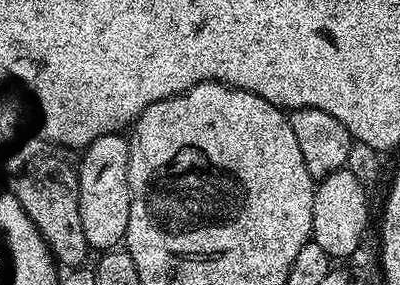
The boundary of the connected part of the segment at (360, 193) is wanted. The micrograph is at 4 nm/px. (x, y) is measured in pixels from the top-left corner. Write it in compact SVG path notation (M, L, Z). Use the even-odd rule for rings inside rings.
M347 170L332 172L319 181L314 194L311 243L322 246L329 258L352 256L364 240L368 228L368 196L366 185Z

